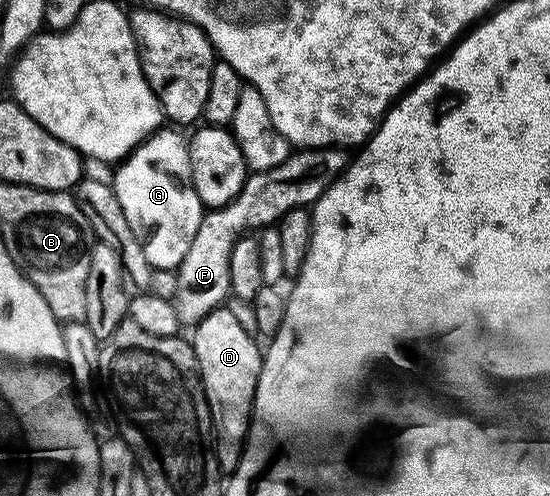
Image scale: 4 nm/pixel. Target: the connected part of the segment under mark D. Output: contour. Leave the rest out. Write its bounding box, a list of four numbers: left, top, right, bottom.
[191,309,262,472]

